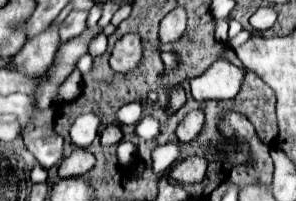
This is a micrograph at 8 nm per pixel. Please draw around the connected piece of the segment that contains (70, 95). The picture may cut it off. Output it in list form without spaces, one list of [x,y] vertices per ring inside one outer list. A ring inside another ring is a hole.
[[[75,70],[75,72],[61,84],[61,90],[59,90],[55,102],[73,100],[73,98],[77,98],[79,94],[81,94],[81,72]]]

